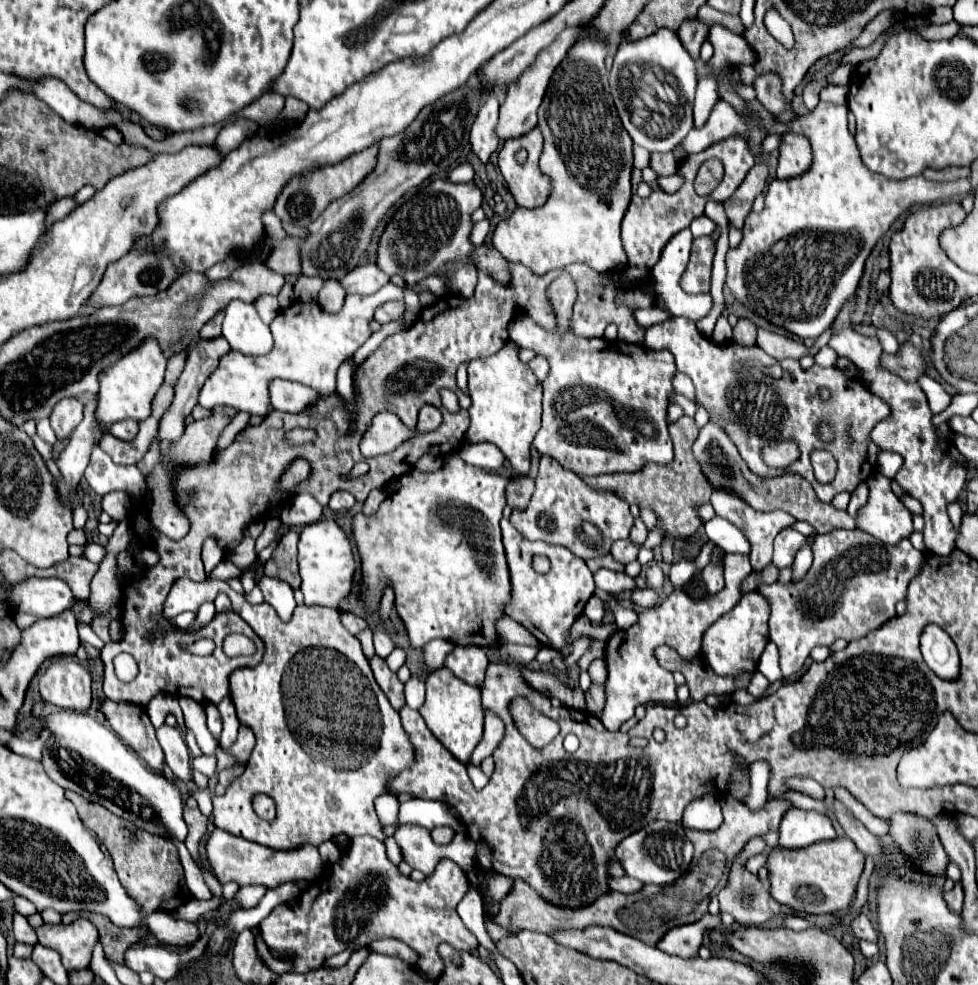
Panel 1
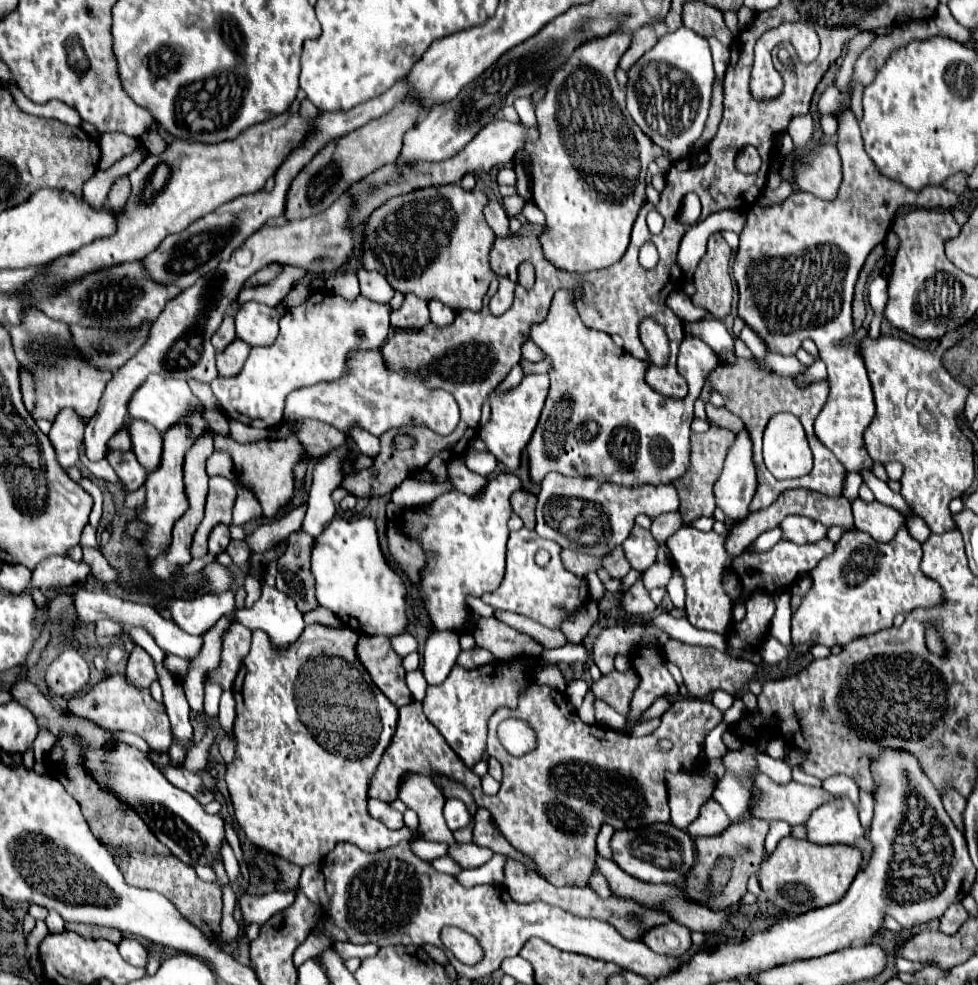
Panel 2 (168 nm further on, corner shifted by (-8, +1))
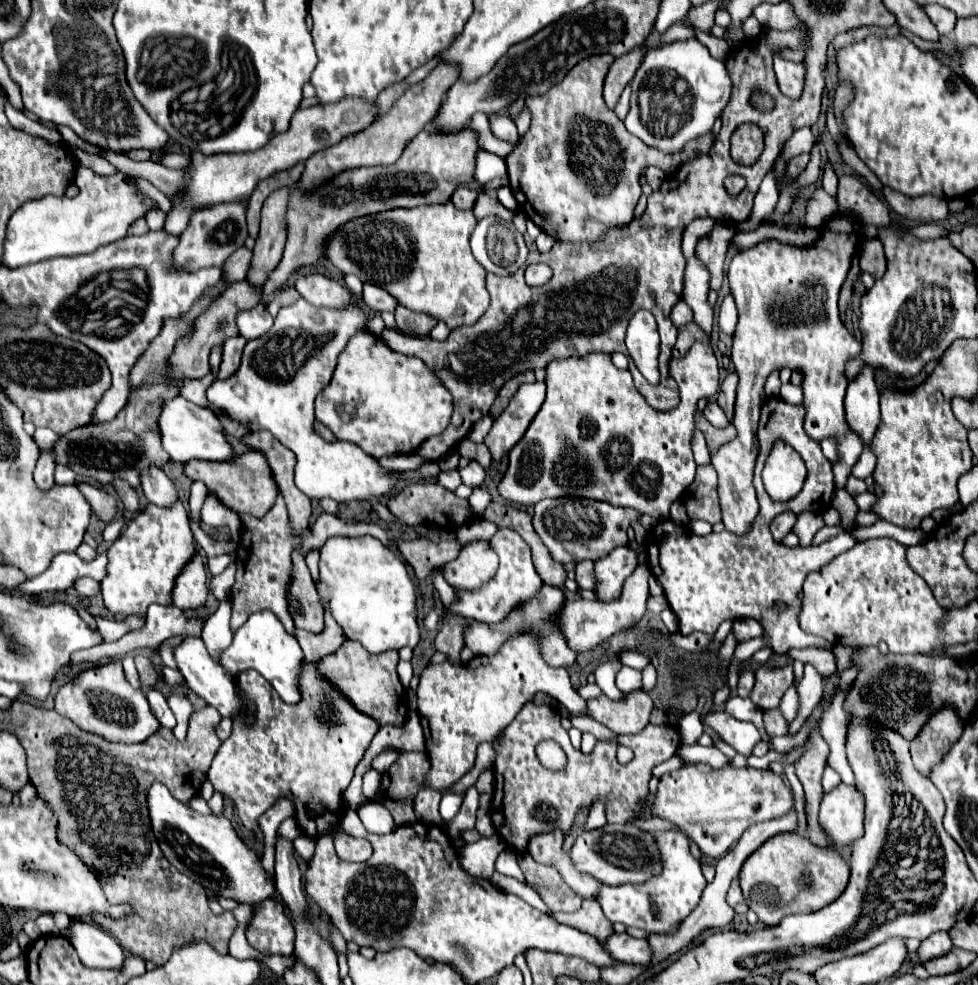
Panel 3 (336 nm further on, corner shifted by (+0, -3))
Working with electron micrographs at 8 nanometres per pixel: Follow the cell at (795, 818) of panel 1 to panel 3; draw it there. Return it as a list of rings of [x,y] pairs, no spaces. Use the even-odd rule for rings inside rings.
[[[839,784],[821,800],[819,824],[833,840],[833,846],[845,848],[863,836],[863,798],[855,786]]]

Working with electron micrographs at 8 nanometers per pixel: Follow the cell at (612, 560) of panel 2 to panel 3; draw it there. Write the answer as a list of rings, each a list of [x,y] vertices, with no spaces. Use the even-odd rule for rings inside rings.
[[[581,562],[577,564],[575,568],[577,572],[577,584],[583,588],[583,590],[593,590],[595,586],[595,562]]]

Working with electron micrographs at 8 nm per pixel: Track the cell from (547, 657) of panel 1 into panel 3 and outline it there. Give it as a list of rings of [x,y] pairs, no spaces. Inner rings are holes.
[[[617,658],[598,665],[594,671],[596,684],[612,700],[619,700],[623,697],[623,693],[618,690],[615,684],[616,674],[622,666],[622,663]]]

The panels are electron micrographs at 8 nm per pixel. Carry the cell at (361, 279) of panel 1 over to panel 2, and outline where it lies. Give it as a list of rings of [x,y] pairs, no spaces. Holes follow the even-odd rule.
[[[359,270],[357,272],[359,276],[359,284],[361,284],[361,294],[367,296],[369,300],[373,302],[379,302],[379,304],[387,304],[391,302],[395,290],[389,286],[387,280],[383,280],[383,276],[379,272],[367,272],[367,270]]]

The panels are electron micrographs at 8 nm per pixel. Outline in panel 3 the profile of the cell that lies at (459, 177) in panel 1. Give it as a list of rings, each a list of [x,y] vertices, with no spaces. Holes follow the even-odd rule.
[[[459,186],[453,196],[451,196],[451,202],[457,204],[457,208],[461,210],[471,210],[473,204],[475,204],[475,198],[477,198],[477,192],[467,188],[467,186]]]

